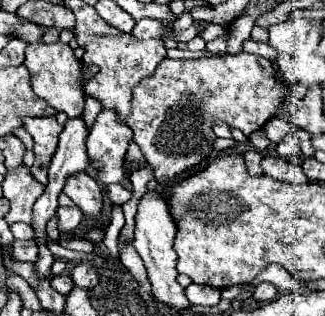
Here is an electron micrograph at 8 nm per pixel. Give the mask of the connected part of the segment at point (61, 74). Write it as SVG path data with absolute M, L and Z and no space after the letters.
M35 41L35 43L27 43L27 51L25 51L25 63L23 63L29 73L31 73L31 85L33 91L45 99L51 107L55 107L57 111L67 113L69 117L79 117L83 113L83 89L81 89L81 75L79 75L79 61L73 55L73 49L67 43L55 41L55 43L45 43L45 41Z

